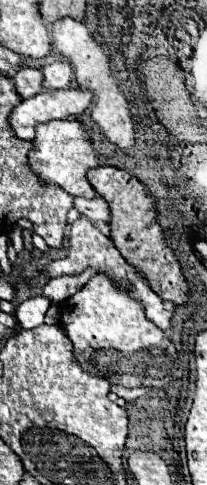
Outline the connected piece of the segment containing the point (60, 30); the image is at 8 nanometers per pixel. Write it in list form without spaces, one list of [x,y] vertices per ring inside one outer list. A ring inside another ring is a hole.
[[[63,18],[61,22],[51,24],[51,34],[53,34],[53,50],[71,62],[79,86],[85,90],[91,90],[95,94],[93,120],[97,122],[101,132],[107,136],[107,140],[117,144],[119,148],[135,146],[135,142],[137,142],[135,120],[133,120],[133,114],[129,112],[129,102],[127,102],[123,90],[119,88],[117,80],[111,74],[109,52],[99,42],[95,42],[95,38],[89,34],[89,30],[81,22],[77,22],[73,18]]]

